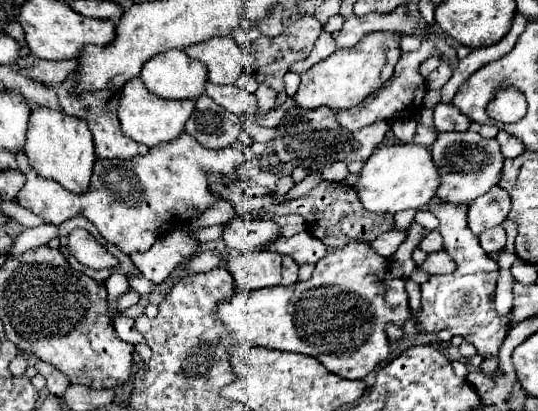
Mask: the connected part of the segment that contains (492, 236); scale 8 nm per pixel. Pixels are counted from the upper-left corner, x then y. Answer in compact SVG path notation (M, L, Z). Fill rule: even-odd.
M498 225L498 227L490 229L490 231L484 231L484 233L480 235L480 245L482 245L482 249L484 249L488 255L502 251L504 245L506 245L506 231L504 231L504 227Z

